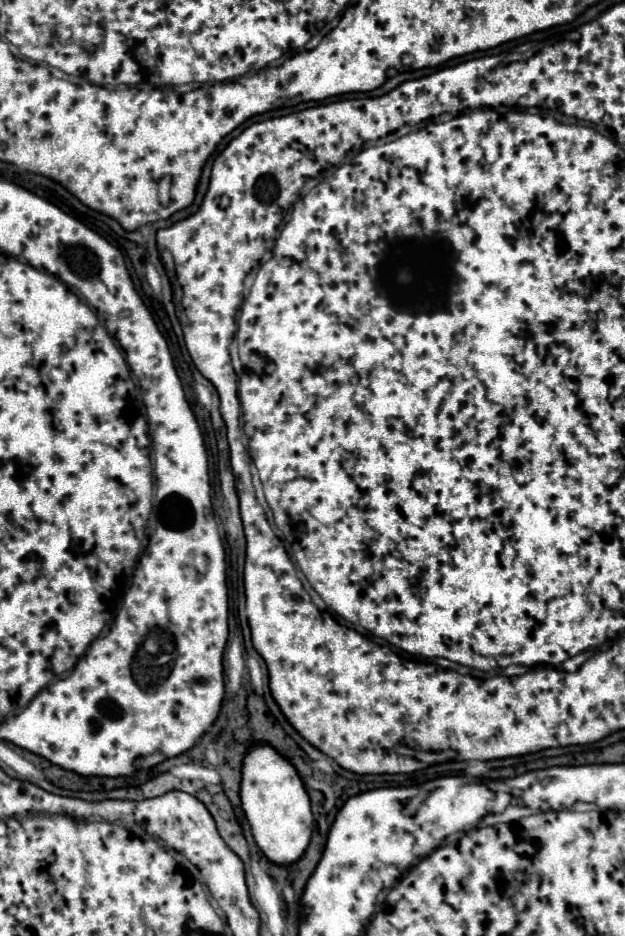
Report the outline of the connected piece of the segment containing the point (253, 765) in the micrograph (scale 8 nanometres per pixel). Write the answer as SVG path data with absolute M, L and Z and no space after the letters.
M256 745L256 749L250 749L244 757L240 799L254 841L268 861L276 865L296 863L304 855L314 829L310 799L296 769L270 745Z

